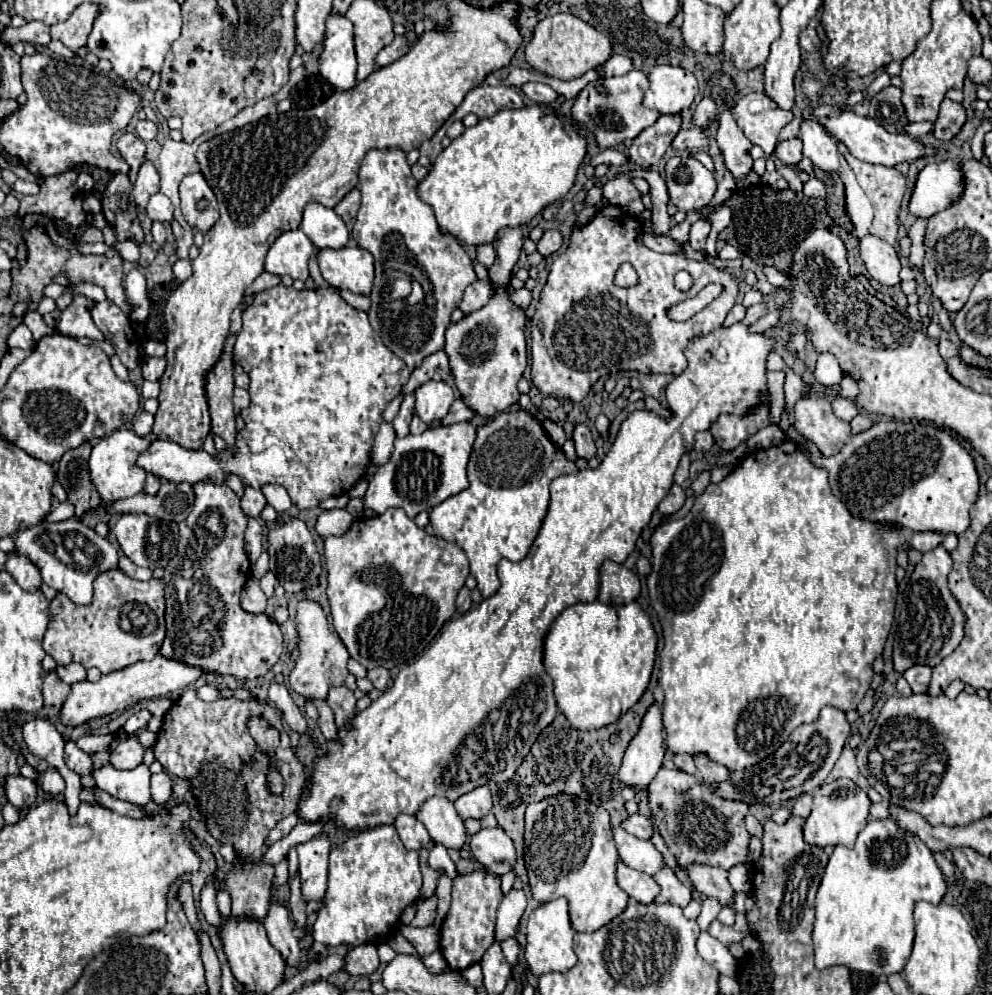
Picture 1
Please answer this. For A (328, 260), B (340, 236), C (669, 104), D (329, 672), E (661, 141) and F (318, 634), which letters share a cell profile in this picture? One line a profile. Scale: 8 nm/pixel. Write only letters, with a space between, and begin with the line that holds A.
A
B
C
D F
E

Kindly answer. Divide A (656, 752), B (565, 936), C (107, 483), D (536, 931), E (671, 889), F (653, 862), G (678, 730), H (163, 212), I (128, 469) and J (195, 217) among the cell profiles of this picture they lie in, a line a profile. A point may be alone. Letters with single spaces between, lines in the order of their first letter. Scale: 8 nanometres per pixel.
A
B D
C I
E
F
G
H
J

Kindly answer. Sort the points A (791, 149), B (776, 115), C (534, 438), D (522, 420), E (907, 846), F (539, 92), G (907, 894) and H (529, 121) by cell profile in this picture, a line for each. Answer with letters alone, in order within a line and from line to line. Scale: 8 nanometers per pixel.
A
B
C D
E G
F
H

